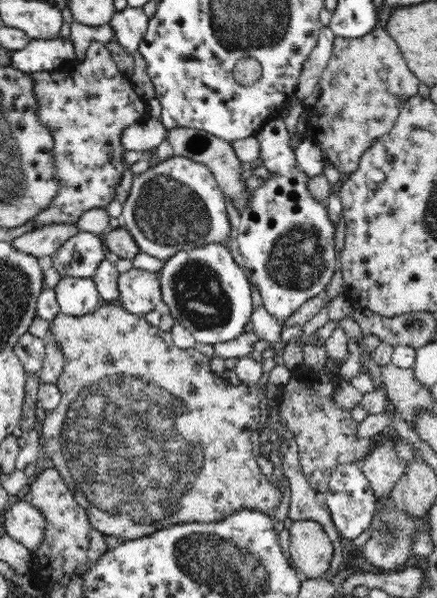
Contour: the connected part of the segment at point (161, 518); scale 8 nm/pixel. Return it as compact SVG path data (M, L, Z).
M107 303L95 309L89 315L83 317L71 317L65 313L59 313L55 321L51 321L51 335L59 343L59 349L65 357L65 367L55 383L61 391L61 403L53 411L47 411L39 405L35 411L35 431L39 433L39 457L37 465L43 465L45 469L57 469L63 477L63 481L71 487L73 495L77 497L79 505L87 509L91 525L101 531L103 535L119 537L121 541L135 541L141 537L149 537L161 529L167 529L171 525L183 525L183 523L213 523L221 521L225 517L231 517L239 509L255 509L265 515L273 515L279 505L287 503L287 495L281 495L273 483L269 483L259 469L257 451L251 443L253 431L261 429L261 401L257 393L257 385L229 385L223 377L217 377L209 365L209 357L197 353L195 349L179 349L173 343L173 333L163 331L159 325L147 323L147 319L133 315L125 311L119 303Z

